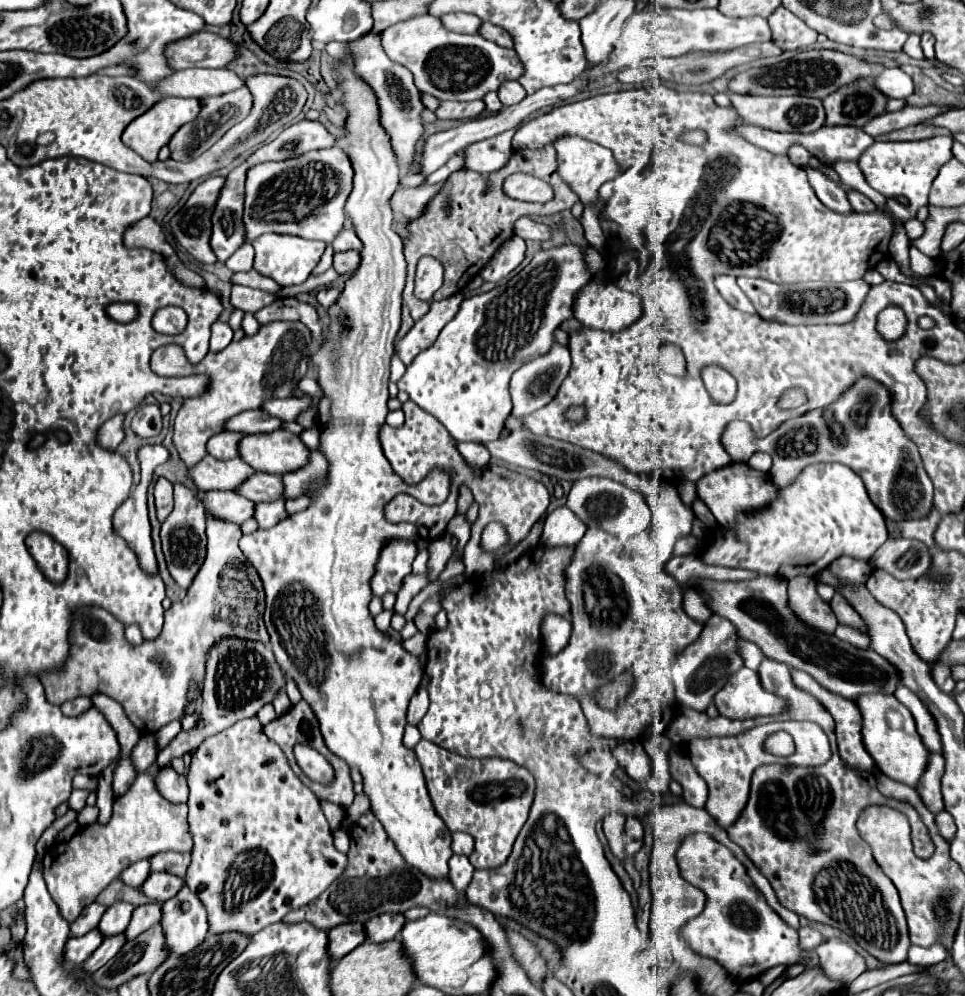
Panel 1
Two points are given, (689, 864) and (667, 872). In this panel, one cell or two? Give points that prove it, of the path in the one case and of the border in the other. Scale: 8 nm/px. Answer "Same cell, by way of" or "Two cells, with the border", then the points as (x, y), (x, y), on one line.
Two cells, with the border (701, 890), (691, 885), (686, 879), (683, 879), (679, 866), (674, 860), (680, 842), (685, 837)

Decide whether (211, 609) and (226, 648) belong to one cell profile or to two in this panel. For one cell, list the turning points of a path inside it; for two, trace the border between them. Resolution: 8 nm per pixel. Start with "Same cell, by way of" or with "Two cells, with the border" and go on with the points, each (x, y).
Two cells, with the border (198, 695), (202, 694), (204, 687), (208, 652), (215, 646), (215, 643), (218, 643), (221, 639), (232, 637), (258, 641), (269, 645)

